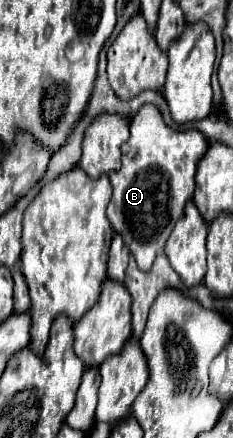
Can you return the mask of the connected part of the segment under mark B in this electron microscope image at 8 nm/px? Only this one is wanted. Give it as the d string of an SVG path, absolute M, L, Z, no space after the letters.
M154 105L140 107L132 117L130 137L122 145L122 167L110 173L114 195L108 205L108 221L112 229L122 235L142 271L150 271L174 225L184 215L186 201L192 201L196 167L206 151L208 141L198 129L176 131L168 127Z

